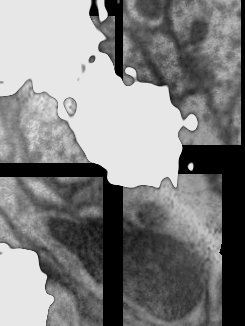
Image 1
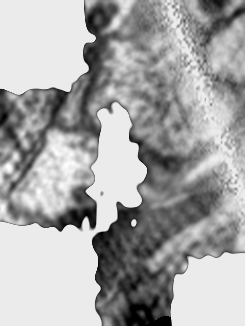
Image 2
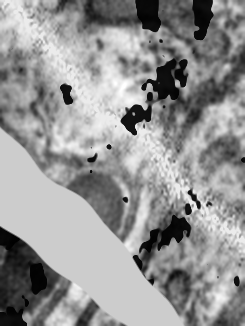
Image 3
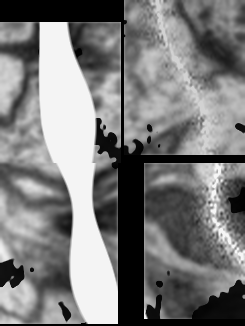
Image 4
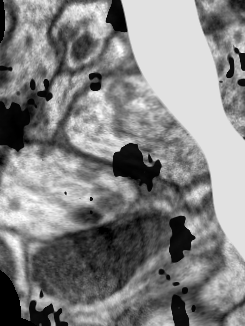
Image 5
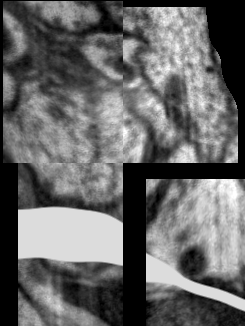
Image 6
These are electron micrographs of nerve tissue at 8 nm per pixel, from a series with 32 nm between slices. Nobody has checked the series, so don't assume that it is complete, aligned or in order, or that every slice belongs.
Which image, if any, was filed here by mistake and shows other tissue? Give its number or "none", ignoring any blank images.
3

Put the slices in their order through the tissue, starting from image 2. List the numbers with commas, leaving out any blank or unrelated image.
2, 6, 1, 4, 5

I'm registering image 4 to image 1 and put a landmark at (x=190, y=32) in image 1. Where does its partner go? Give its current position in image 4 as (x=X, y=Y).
(x=198, y=15)

